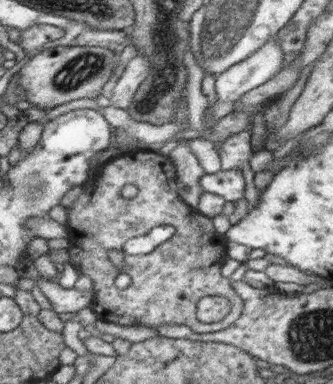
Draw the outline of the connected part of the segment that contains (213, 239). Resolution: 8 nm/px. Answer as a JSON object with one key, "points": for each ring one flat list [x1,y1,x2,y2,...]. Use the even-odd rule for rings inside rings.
{"points":[[131,149,98,165,94,177,87,181,85,190,70,206,67,226,76,231,78,238,74,249,69,248,68,253,78,266,78,270,87,274,93,281,95,292,92,303,88,306,94,308,100,320,151,328,161,323,174,323,186,325,191,327,196,334,202,334,228,328,241,316,245,303,242,303,242,298,234,292,231,281,221,274,222,265,226,261,228,239,215,231,212,219,200,214,197,209,188,206,182,200,176,187,176,176,175,164,169,157,163,156,158,151],[128,183,138,188,138,193,134,198,124,198,121,194,122,187],[162,225,173,226,176,231,168,241,158,245,152,253,148,255,125,254,125,266,122,270,108,260,108,250,122,251,128,239,145,236,152,228],[119,273,127,273,132,279,132,283,125,289,118,289,114,284],[208,296,224,297,230,302,230,313,222,321,204,323,197,318,198,300]]}

